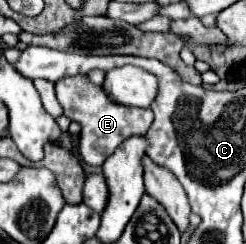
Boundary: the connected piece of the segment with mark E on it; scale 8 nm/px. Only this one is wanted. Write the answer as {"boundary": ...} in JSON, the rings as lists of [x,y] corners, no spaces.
{"boundary":[[[87,74],[61,78],[59,82],[55,82],[55,92],[57,92],[59,104],[63,106],[63,114],[69,120],[75,120],[81,124],[79,158],[83,164],[89,164],[89,166],[103,166],[107,156],[111,156],[111,152],[115,152],[115,148],[123,140],[135,134],[145,134],[153,124],[153,112],[149,108],[143,110],[143,108],[123,106],[123,104],[109,100],[103,86],[91,84]]]}

